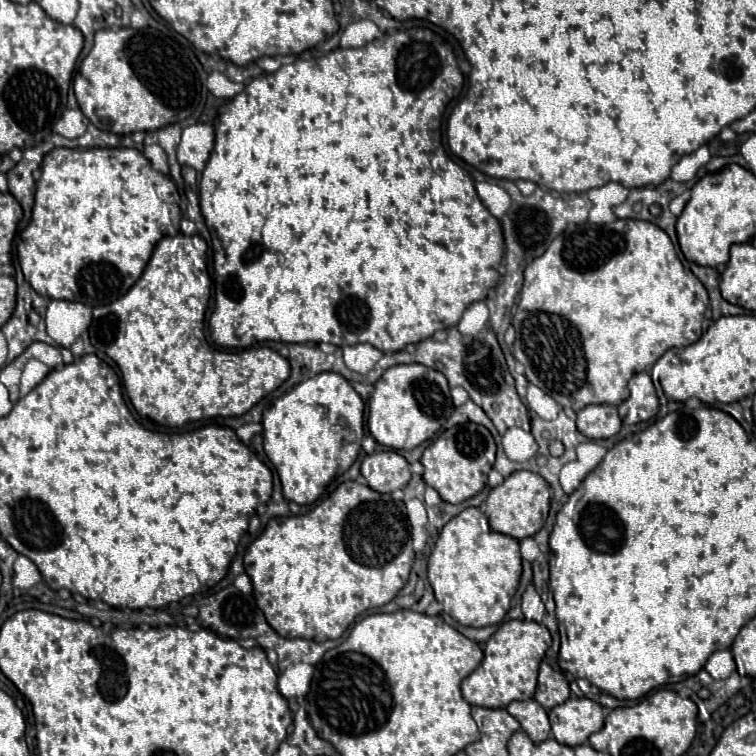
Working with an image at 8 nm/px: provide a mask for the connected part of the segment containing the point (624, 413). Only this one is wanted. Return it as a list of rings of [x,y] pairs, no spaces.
[[[647,372],[635,374],[629,380],[629,392],[629,398],[619,406],[619,416],[625,424],[639,424],[657,414],[659,400],[651,376]]]

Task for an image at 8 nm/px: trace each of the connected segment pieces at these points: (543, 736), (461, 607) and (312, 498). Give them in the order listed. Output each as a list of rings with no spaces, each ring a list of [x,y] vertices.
[[[523,700],[523,702],[511,702],[507,706],[507,712],[519,720],[521,728],[525,730],[525,734],[535,742],[543,742],[551,736],[551,726],[549,726],[549,718],[545,708],[537,702],[537,700]]]
[[[465,508],[447,522],[429,556],[429,582],[437,602],[455,622],[473,628],[499,624],[505,618],[511,598],[519,588],[521,572],[519,542],[493,532],[479,508]]]
[[[321,372],[265,408],[261,422],[263,446],[277,468],[287,500],[301,506],[314,504],[331,478],[345,472],[357,460],[363,438],[363,412],[361,396],[337,372]]]

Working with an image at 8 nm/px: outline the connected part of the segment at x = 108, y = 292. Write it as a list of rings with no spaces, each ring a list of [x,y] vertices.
[[[55,148],[43,158],[33,218],[17,242],[23,276],[37,294],[47,298],[81,300],[91,308],[111,304],[139,280],[155,244],[165,234],[179,234],[179,202],[175,182],[157,172],[135,148]]]

